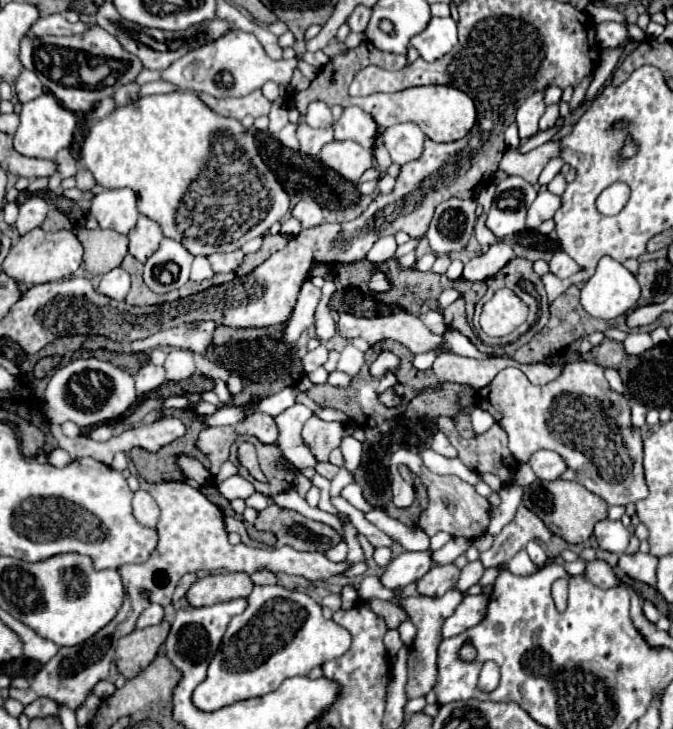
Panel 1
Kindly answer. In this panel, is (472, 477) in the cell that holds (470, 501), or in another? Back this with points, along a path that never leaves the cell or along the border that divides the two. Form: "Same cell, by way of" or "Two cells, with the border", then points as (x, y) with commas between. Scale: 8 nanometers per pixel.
Two cells, with the border (421, 458), (423, 464), (431, 472), (440, 475), (458, 476), (461, 480), (475, 487)

